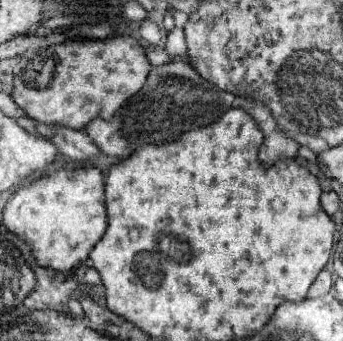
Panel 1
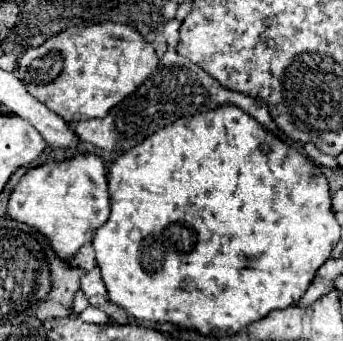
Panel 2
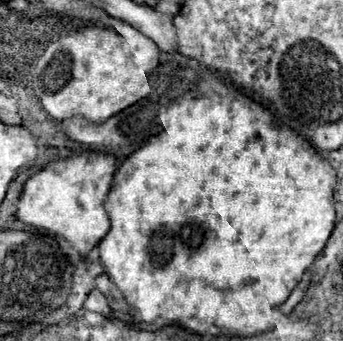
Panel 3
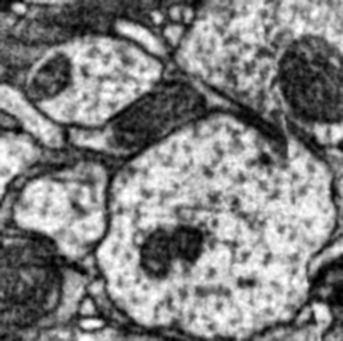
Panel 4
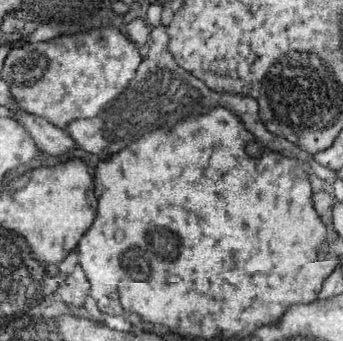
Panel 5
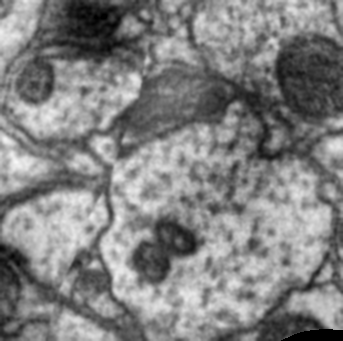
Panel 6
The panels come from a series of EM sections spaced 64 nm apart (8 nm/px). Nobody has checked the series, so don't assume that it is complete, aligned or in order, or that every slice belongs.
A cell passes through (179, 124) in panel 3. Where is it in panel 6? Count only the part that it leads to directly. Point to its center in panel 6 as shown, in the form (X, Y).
(206, 237)

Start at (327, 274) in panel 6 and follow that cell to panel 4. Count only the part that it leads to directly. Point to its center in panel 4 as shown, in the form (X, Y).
(305, 317)

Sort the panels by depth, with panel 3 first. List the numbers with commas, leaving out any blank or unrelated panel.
3, 4, 2, 5, 1, 6

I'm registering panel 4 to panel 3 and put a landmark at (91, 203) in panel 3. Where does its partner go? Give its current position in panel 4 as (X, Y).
(88, 206)

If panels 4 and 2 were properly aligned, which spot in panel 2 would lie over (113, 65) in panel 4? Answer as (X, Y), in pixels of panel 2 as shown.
(111, 53)

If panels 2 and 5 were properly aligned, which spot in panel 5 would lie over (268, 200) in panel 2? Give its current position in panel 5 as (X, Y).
(255, 200)

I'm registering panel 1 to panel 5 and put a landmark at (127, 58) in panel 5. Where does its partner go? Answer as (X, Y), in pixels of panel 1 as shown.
(140, 58)

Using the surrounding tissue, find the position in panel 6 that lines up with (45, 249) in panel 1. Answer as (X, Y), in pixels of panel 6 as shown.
(42, 261)

